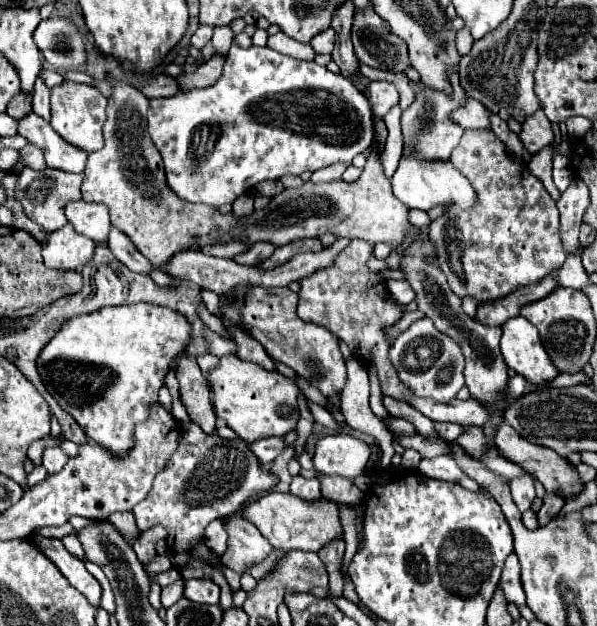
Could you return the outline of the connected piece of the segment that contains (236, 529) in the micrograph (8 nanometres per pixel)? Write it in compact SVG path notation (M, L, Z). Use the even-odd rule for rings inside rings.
M240 512L226 518L226 532L228 546L221 562L239 574L244 574L250 564L262 562L262 558L272 552L270 542L250 520L242 518Z

